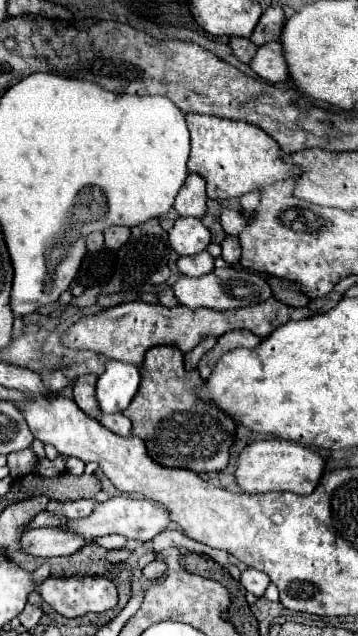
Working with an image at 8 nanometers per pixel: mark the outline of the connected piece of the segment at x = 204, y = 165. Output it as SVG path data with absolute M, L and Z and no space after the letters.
M186 114L186 124L192 140L188 170L198 172L206 180L208 198L212 200L240 198L278 180L292 178L294 174L294 168L280 158L278 144L264 130L248 122L236 122L206 114Z

